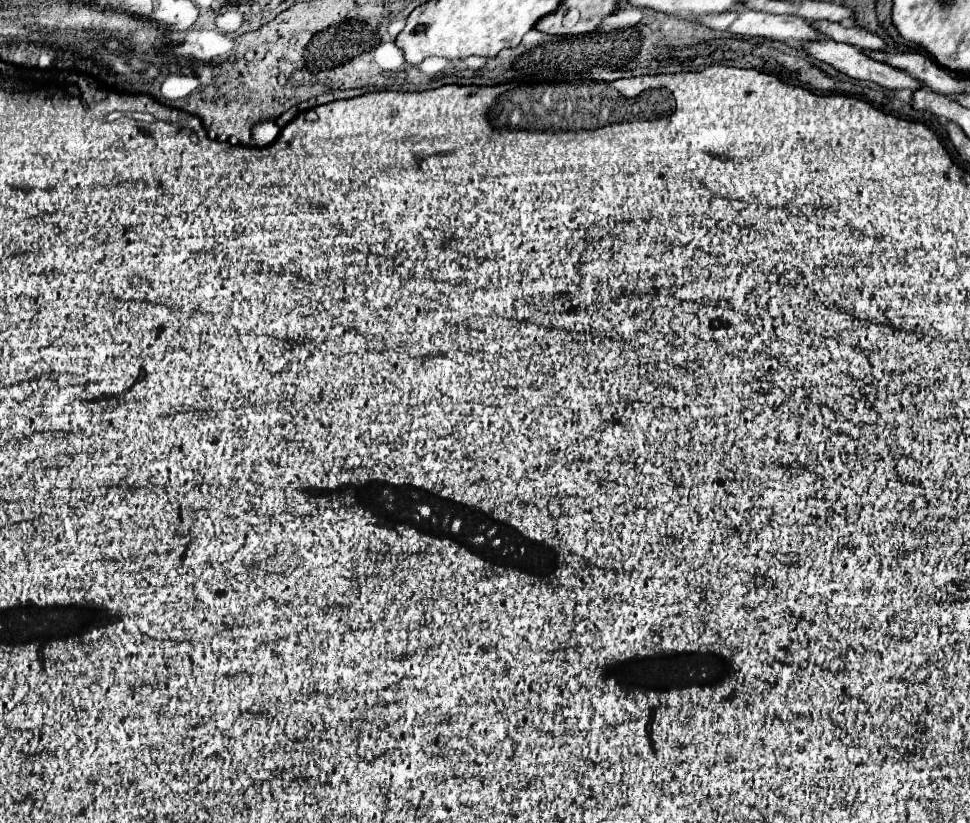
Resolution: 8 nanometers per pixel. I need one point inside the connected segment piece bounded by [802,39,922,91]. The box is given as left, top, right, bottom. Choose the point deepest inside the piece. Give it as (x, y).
(844, 58)

